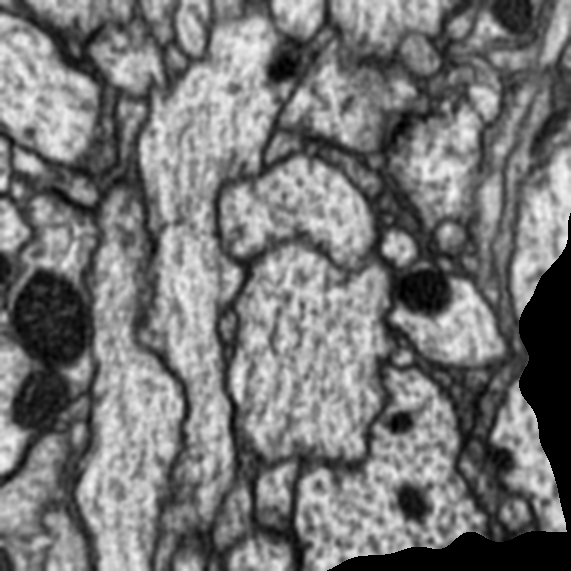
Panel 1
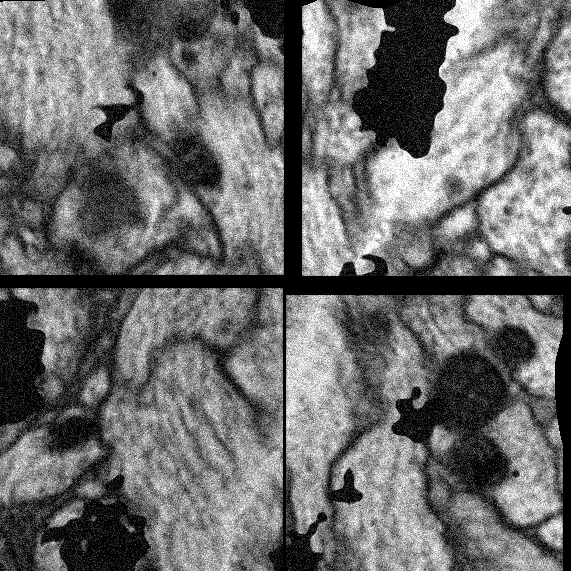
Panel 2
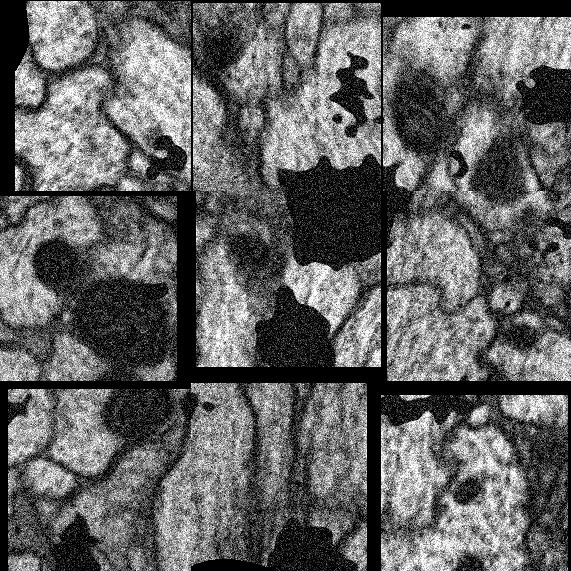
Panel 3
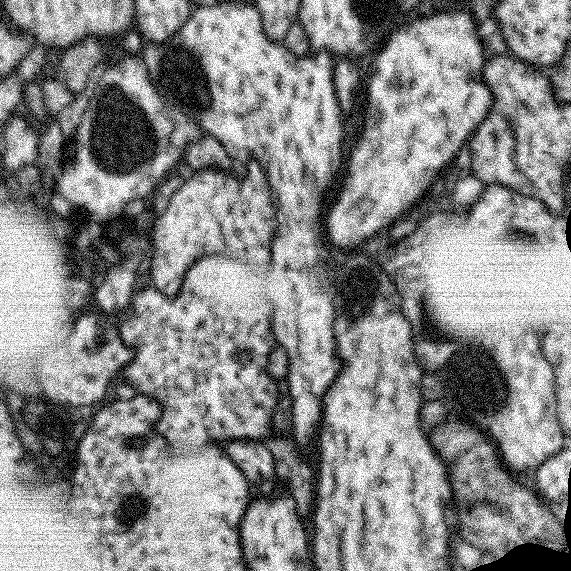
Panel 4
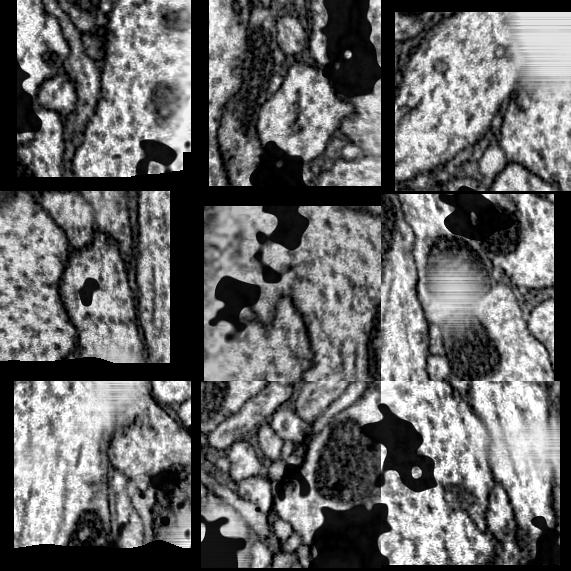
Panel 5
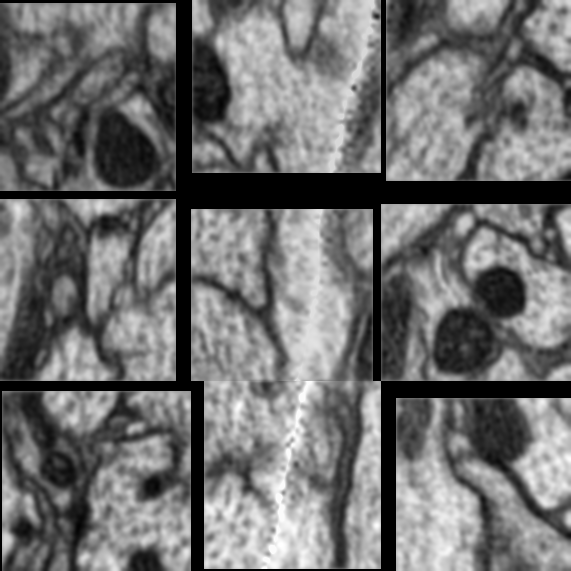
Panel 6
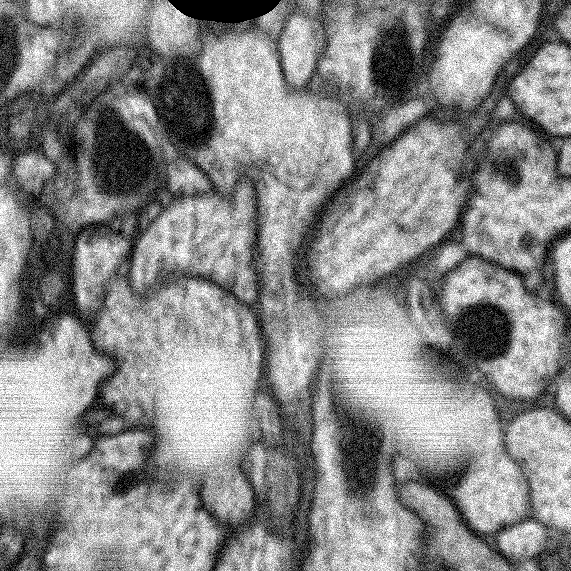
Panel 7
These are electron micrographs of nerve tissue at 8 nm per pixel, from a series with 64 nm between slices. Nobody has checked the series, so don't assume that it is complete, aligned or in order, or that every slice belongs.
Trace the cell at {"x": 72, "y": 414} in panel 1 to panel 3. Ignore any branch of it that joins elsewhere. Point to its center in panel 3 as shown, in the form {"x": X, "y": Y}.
{"x": 178, "y": 418}

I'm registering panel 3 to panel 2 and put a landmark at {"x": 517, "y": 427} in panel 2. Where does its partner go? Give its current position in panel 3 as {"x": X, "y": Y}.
{"x": 67, "y": 363}

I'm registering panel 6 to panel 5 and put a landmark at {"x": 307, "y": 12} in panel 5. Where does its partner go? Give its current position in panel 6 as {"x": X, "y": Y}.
{"x": 84, "y": 270}

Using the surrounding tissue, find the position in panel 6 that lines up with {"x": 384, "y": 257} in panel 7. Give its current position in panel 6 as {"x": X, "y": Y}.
{"x": 410, "y": 228}

